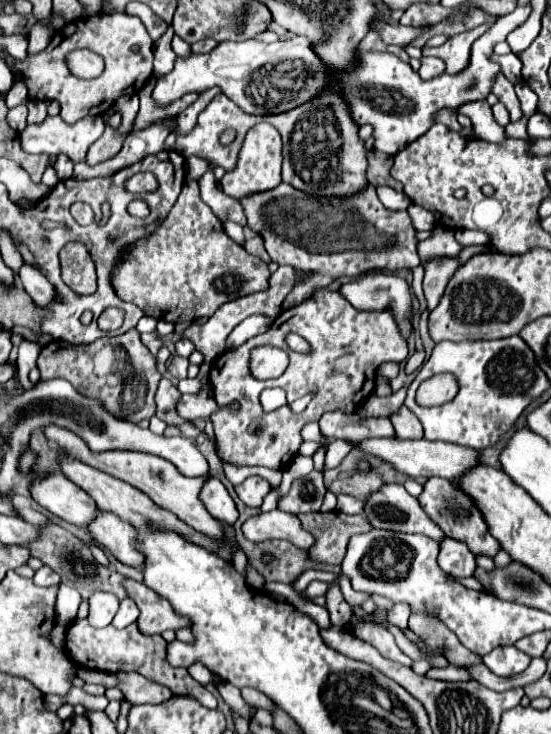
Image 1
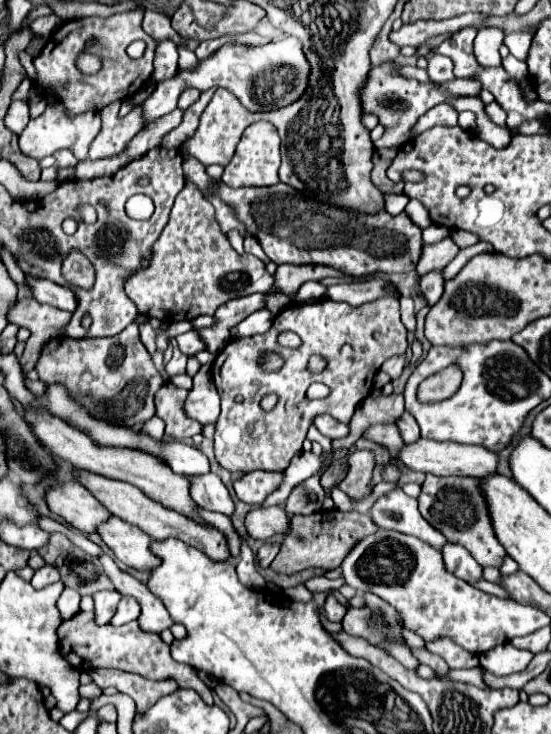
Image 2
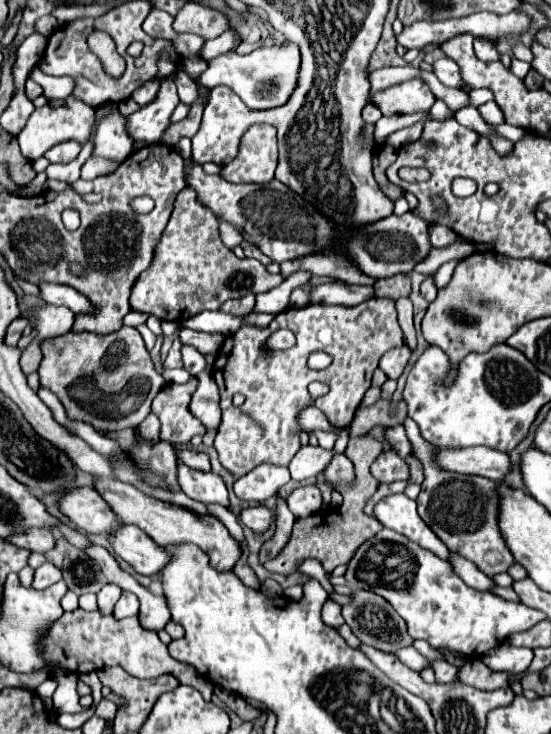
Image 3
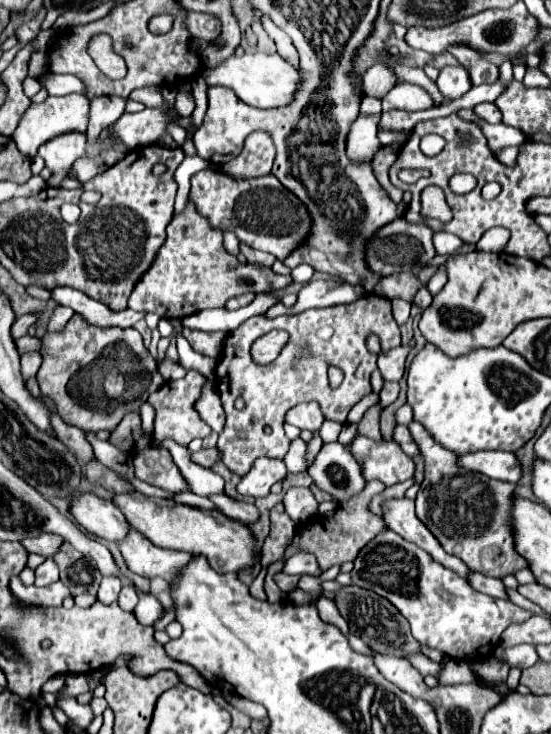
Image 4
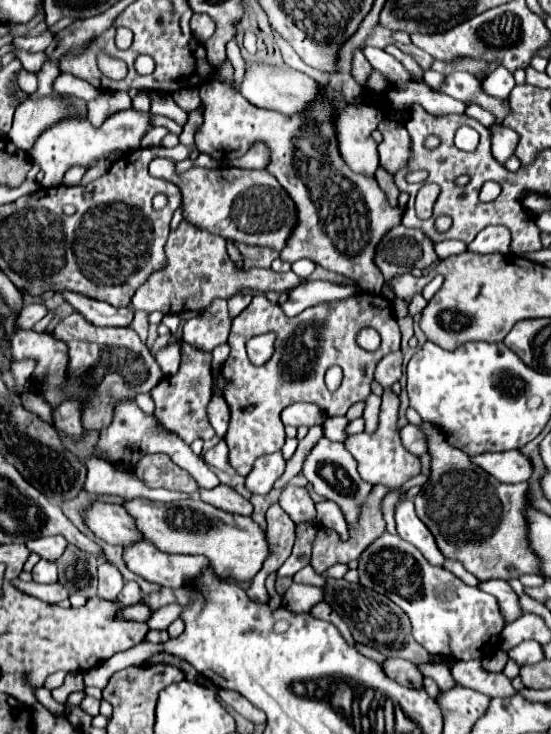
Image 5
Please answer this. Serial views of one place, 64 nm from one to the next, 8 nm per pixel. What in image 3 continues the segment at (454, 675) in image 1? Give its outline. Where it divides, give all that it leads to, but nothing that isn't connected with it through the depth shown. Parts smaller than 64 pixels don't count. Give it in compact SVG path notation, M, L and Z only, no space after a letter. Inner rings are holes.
M470 660L462 666L460 682L470 684L478 690L498 690L498 688L508 686L508 676L510 674L506 672L496 672L492 668L488 670L482 660Z

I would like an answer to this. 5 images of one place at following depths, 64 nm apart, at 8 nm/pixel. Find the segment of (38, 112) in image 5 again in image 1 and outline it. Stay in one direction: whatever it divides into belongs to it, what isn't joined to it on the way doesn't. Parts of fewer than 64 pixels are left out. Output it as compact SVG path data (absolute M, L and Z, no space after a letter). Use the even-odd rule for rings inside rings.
M46 116L40 124L28 124L24 132L20 132L20 144L22 150L28 154L66 154L72 158L72 162L82 162L86 158L86 150L103 134L104 123L101 116L87 116L74 122L66 124L60 116Z

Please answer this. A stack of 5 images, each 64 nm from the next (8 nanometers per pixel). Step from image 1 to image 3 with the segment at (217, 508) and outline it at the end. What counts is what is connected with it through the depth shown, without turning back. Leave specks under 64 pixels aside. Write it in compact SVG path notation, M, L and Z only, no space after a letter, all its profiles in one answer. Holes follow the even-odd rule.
M180 464L178 480L180 480L180 488L186 492L188 498L198 502L216 502L226 508L230 506L224 480L218 474L200 472L200 470L188 468L186 464Z

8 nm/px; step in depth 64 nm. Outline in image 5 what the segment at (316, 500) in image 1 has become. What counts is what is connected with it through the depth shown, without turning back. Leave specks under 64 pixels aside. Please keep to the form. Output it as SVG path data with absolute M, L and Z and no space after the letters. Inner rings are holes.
M286 486L280 494L280 506L284 512L294 520L294 522L306 522L316 518L314 502L308 496L306 488L296 488L296 486Z

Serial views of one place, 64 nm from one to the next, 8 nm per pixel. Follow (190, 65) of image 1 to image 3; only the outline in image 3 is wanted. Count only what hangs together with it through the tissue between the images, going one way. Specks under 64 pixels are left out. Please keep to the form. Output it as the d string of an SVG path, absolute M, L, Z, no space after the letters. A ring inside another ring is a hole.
M288 42L286 46L278 48L256 48L254 52L240 56L236 52L226 52L214 60L208 62L208 70L198 76L198 82L202 82L206 88L214 86L228 86L232 88L242 102L252 110L268 110L286 104L288 96L292 94L296 86L296 70L300 68L300 52L294 42ZM166 78L160 84L160 92L156 100L126 118L128 136L132 138L132 142L134 144L136 142L144 142L144 144L160 142L160 136L170 126L170 116L176 104L178 104L176 84L172 78Z

